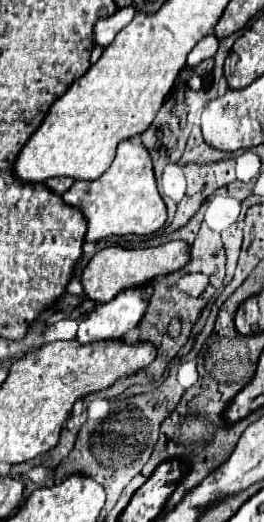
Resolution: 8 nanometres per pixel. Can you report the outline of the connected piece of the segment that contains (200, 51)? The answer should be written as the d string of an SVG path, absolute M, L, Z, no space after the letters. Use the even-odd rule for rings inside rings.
M208 34L206 38L202 38L198 42L198 46L192 50L192 54L188 54L188 60L186 60L186 66L188 68L196 68L202 60L206 58L212 58L218 50L218 40L214 38L214 34Z

